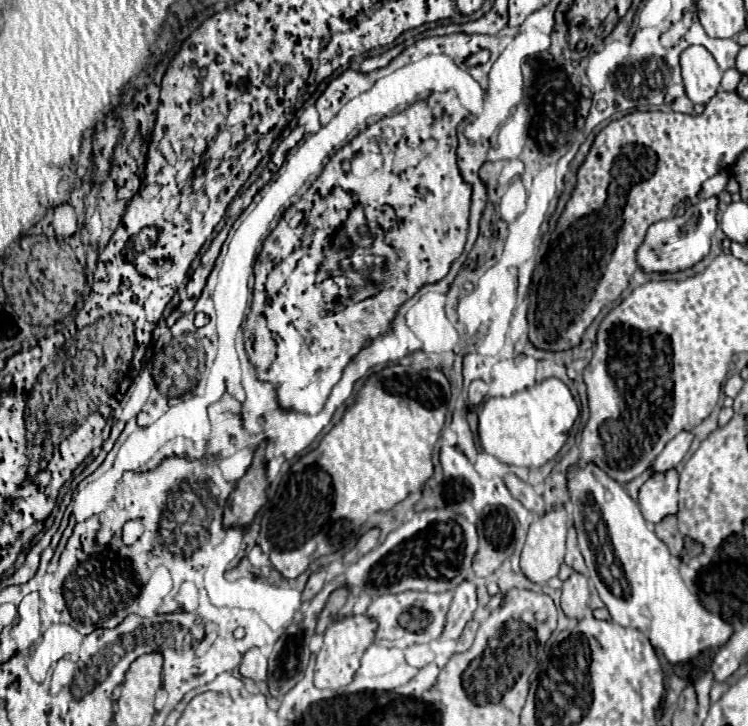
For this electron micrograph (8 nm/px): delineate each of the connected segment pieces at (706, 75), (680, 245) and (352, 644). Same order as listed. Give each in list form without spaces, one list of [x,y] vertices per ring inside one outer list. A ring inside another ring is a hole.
[[[693,45],[681,53],[681,73],[685,93],[693,103],[707,105],[721,87],[723,73],[713,55],[701,45]]]
[[[707,197],[697,203],[697,213],[689,213],[689,219],[677,219],[675,231],[671,231],[671,219],[659,221],[649,227],[643,245],[637,251],[637,263],[643,271],[659,271],[659,273],[673,273],[679,269],[689,269],[699,263],[709,253],[711,235],[717,229],[717,197]],[[669,245],[669,247],[663,247]]]
[[[349,615],[341,621],[333,623],[323,637],[323,649],[317,653],[315,663],[315,687],[319,689],[339,689],[351,683],[355,671],[359,669],[359,661],[363,651],[373,643],[375,637],[375,621],[365,615]]]

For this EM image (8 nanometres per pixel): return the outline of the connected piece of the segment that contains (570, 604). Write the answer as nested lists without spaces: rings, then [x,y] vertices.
[[[573,571],[571,577],[563,583],[563,595],[561,595],[561,609],[565,611],[567,617],[581,619],[589,603],[589,579]]]

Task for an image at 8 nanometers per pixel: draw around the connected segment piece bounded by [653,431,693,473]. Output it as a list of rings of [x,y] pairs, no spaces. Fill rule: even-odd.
[[[687,431],[679,433],[675,439],[671,439],[665,445],[663,453],[653,461],[653,473],[667,473],[669,469],[675,469],[681,463],[681,459],[685,457],[685,453],[691,445],[691,439],[693,439],[693,435]]]

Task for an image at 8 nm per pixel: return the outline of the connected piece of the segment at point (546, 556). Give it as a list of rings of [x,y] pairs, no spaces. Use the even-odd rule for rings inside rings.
[[[565,509],[549,511],[531,523],[525,547],[521,551],[521,573],[541,587],[547,585],[547,581],[559,573],[563,563],[565,537]]]

